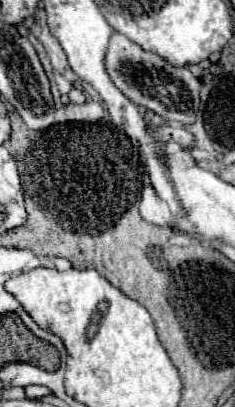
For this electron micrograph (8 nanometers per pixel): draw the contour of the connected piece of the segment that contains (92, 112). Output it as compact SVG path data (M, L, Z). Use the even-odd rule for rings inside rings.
M86 101L82 105L68 103L64 107L64 113L66 113L68 121L88 121L88 123L94 123L94 121L100 121L104 117L104 107L100 103L96 103L96 101Z

